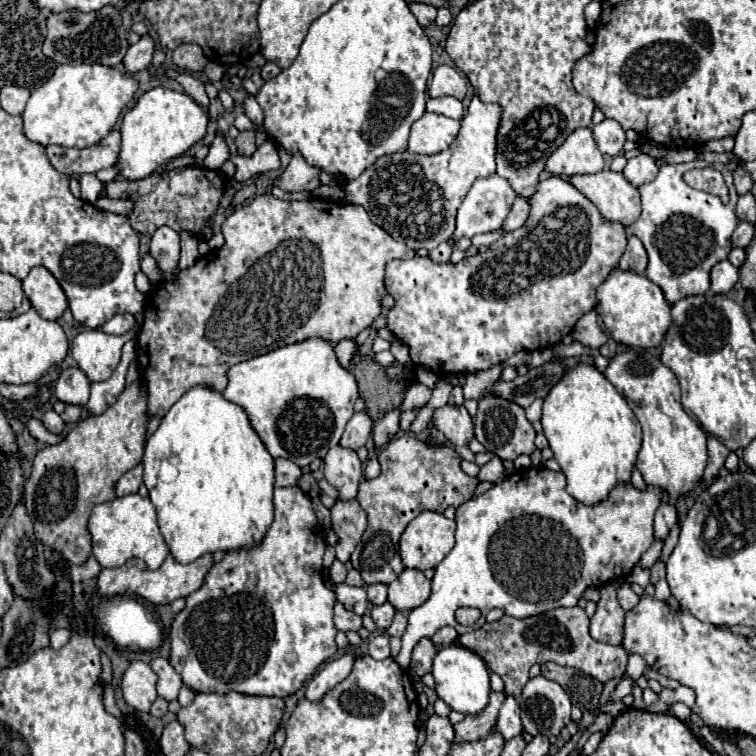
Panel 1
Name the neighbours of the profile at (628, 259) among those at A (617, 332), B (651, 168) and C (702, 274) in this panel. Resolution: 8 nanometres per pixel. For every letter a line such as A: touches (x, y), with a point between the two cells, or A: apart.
A: touches (630, 271)
B: apart
C: touches (644, 249)

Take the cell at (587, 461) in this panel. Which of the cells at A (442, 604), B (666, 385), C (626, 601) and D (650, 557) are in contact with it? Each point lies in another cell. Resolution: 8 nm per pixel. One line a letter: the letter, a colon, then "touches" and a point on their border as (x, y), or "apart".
A: touches (581, 501)
B: touches (633, 412)
C: apart
D: apart

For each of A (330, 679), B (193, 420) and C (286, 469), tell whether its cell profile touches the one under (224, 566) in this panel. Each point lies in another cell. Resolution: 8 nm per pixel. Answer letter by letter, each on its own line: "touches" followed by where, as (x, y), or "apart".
A: touches (319, 668)
B: touches (266, 532)
C: touches (285, 486)

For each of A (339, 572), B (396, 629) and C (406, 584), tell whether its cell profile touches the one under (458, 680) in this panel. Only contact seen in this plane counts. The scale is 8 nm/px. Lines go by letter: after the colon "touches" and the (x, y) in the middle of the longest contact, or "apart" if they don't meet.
A: apart
B: apart
C: apart

